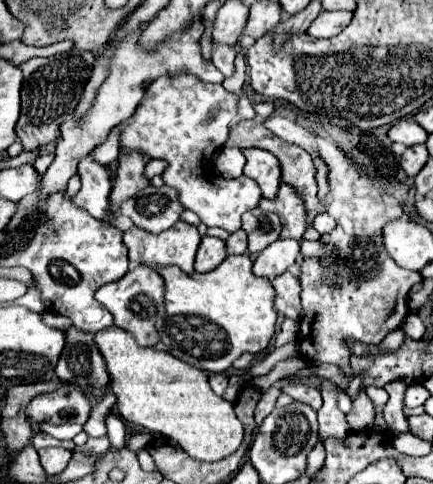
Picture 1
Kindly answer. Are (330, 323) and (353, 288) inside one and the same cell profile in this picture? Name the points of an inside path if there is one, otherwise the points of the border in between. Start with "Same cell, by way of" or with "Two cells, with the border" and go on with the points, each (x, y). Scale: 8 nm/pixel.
Same cell, by way of (344, 297)

